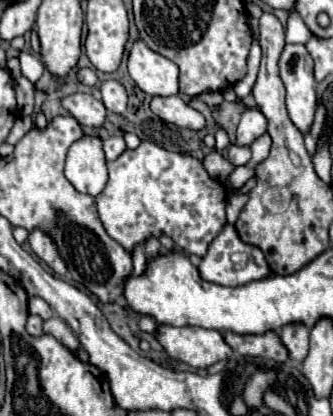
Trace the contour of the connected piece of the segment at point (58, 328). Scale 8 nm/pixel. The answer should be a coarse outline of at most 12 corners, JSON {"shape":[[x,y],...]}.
{"shape":[[53,316],[43,332],[55,336],[73,354],[81,348],[61,318]]}

